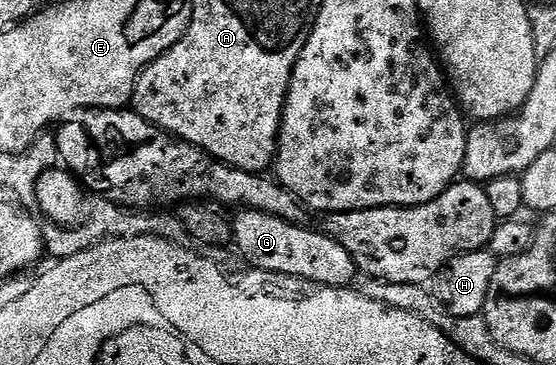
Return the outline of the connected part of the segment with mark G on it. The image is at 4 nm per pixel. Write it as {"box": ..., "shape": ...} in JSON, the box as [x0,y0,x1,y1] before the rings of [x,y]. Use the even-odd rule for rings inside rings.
{"box":[232,209,359,287],"shape":[[[241,209],[232,216],[233,243],[250,268],[290,275],[328,287],[353,287],[359,274],[355,261],[339,241],[320,230],[308,231],[305,225],[288,223],[271,213]]]}

